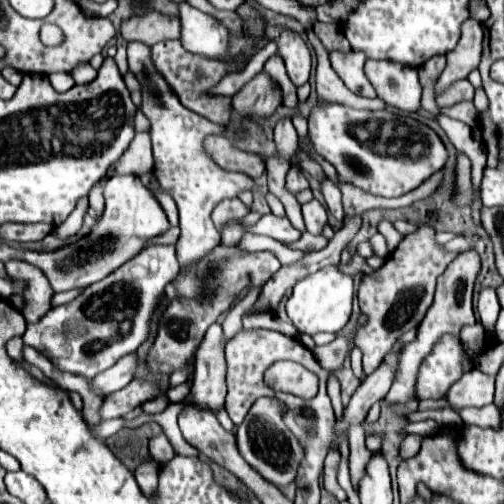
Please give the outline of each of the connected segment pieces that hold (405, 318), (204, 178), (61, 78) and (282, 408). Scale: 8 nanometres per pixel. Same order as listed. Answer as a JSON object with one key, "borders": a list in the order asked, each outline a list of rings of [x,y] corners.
{"borders":[[[[419,224],[413,234],[407,234],[387,262],[373,274],[365,276],[359,286],[361,314],[367,316],[367,324],[355,334],[355,346],[363,352],[363,372],[373,374],[383,358],[393,350],[403,332],[417,328],[427,308],[433,302],[435,280],[445,272],[447,264],[457,258],[459,252],[447,252],[443,244],[435,240],[435,230],[429,224]]],[[[129,42],[127,48],[129,56],[129,70],[137,76],[143,86],[143,112],[151,122],[151,144],[153,144],[153,158],[155,158],[155,176],[159,186],[175,200],[179,208],[179,228],[181,236],[175,244],[177,260],[181,272],[189,266],[201,262],[215,246],[221,242],[219,232],[211,222],[213,208],[227,198],[237,198],[245,190],[253,190],[255,182],[243,172],[227,172],[221,170],[205,152],[203,152],[203,138],[211,134],[221,134],[223,126],[209,122],[207,118],[191,112],[185,108],[179,98],[171,92],[169,84],[157,74],[151,64],[149,46],[141,42]]],[[[67,72],[49,74],[49,82],[51,82],[51,86],[53,86],[57,92],[65,92],[65,90],[69,90],[69,88],[73,88],[73,86],[75,86],[73,76],[71,76],[71,74],[67,74]]],[[[259,398],[251,406],[243,424],[237,428],[237,446],[239,446],[241,456],[247,460],[247,464],[251,468],[261,472],[261,476],[265,476],[265,480],[269,480],[271,484],[277,484],[277,486],[287,486],[287,484],[295,482],[297,470],[305,456],[301,442],[293,436],[293,432],[283,422],[285,412],[287,412],[285,402],[275,400],[275,398]]]]}

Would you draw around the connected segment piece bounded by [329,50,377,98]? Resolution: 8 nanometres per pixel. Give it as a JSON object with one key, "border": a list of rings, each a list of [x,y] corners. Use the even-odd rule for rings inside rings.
{"border":[[[333,50],[329,52],[329,60],[331,60],[331,68],[337,72],[337,76],[343,80],[343,84],[365,98],[377,98],[377,92],[373,90],[373,84],[369,82],[369,78],[363,72],[365,66],[365,52],[361,50]]]}

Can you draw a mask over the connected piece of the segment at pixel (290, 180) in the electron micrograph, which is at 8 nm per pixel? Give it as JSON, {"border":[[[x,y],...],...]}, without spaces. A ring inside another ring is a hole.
{"border":[[[291,166],[289,174],[287,174],[287,180],[285,180],[285,188],[287,188],[291,194],[297,194],[297,192],[309,188],[307,178],[297,170],[297,166]]]}

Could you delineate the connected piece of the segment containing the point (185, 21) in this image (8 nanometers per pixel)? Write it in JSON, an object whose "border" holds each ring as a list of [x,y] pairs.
{"border":[[[181,2],[179,10],[181,44],[185,50],[207,58],[225,58],[229,54],[229,32],[223,24],[187,2]]]}

